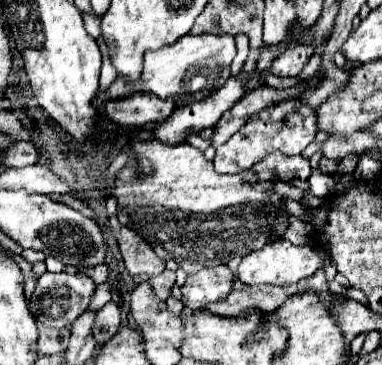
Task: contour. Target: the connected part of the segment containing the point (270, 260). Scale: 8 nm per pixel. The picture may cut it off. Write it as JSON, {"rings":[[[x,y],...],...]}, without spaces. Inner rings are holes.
{"rings":[[[288,240],[270,242],[262,250],[256,250],[242,258],[242,264],[238,268],[238,278],[242,284],[254,286],[254,284],[274,284],[274,286],[286,286],[294,284],[306,276],[312,276],[322,264],[324,264],[324,250],[320,246],[294,246]]]}

